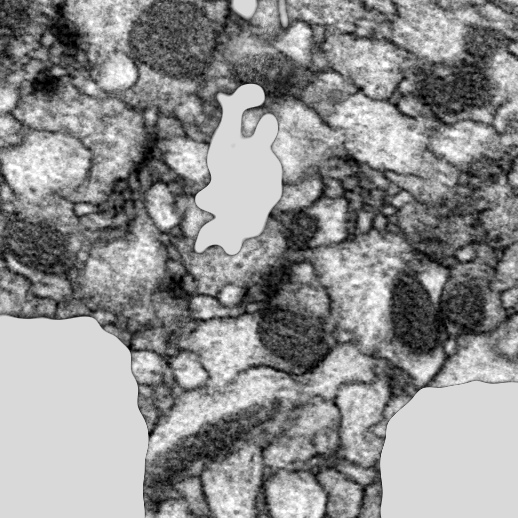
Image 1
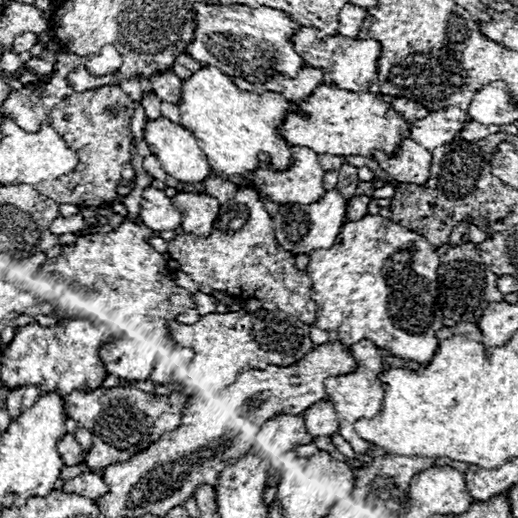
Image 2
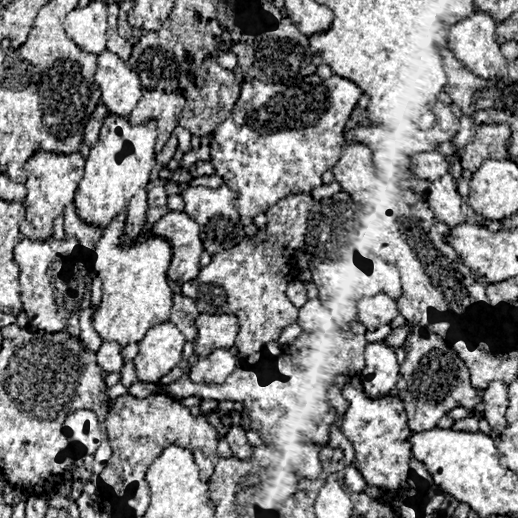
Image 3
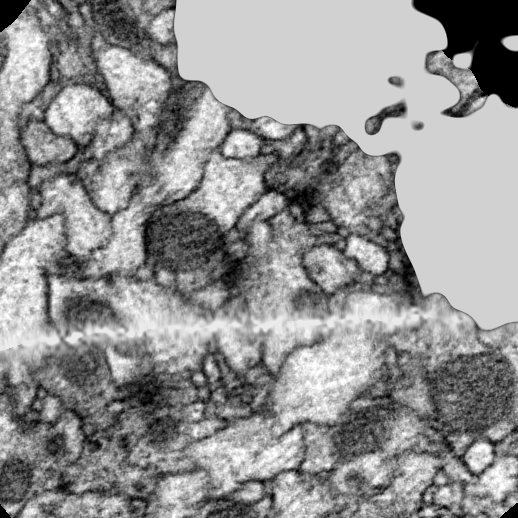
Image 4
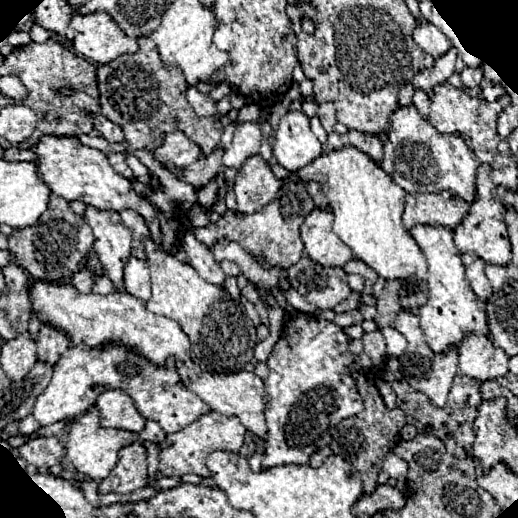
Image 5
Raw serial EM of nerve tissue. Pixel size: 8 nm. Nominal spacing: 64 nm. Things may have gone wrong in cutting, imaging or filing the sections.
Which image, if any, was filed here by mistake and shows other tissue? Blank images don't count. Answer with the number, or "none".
none

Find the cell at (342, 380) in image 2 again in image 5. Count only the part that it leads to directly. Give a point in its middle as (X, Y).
(183, 452)

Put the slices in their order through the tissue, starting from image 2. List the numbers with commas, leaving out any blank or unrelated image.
2, 3, 1, 4, 5

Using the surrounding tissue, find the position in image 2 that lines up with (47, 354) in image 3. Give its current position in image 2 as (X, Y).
(178, 23)

